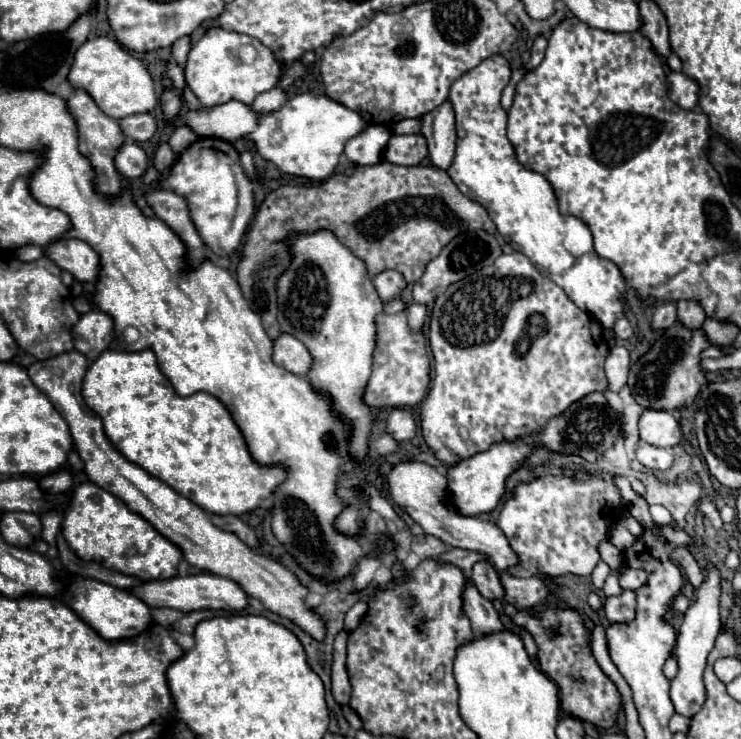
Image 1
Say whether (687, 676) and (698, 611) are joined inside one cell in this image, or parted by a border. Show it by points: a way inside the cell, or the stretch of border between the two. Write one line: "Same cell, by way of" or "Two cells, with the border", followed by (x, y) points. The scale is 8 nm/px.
Same cell, by way of (689, 645)

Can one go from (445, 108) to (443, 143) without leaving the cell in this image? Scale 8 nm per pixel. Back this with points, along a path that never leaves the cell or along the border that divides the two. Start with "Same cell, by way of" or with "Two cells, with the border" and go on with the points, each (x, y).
Same cell, by way of (440, 126)

